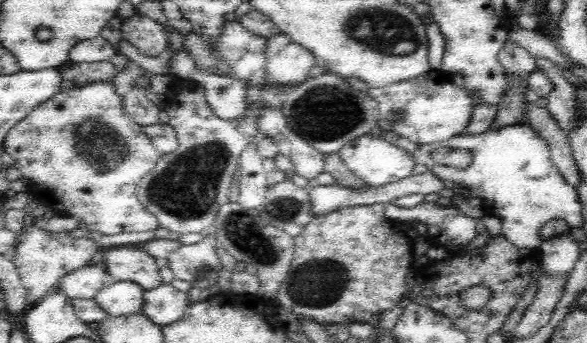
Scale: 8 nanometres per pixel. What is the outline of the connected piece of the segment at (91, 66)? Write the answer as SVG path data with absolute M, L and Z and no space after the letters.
M69 58L56 68L61 80L69 80L76 86L86 86L94 82L112 82L119 72L111 62L74 62Z

